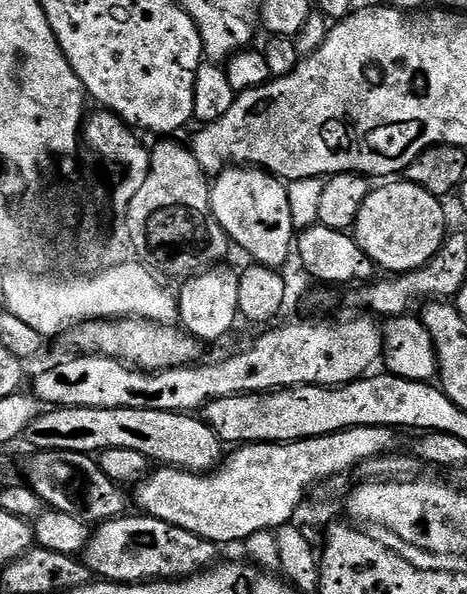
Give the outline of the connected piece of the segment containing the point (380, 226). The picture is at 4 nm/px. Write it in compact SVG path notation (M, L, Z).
M387 182L384 188L370 189L353 229L361 250L365 250L376 269L383 271L384 268L387 274L415 272L425 266L438 254L449 235L447 212L440 197L421 190L416 184L395 183L399 182Z

